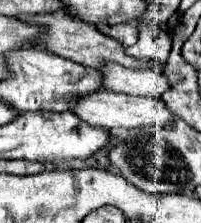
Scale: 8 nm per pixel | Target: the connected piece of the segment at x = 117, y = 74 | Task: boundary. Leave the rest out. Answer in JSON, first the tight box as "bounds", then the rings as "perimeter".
{"bounds":[100,62,170,98],"perimeter":[[[108,62],[100,72],[104,74],[106,90],[112,92],[162,98],[162,94],[170,90],[168,78],[164,74],[156,76],[156,70],[128,70],[124,66]]]}

